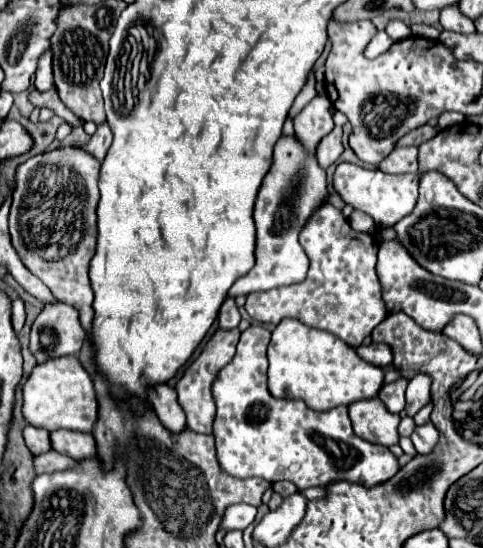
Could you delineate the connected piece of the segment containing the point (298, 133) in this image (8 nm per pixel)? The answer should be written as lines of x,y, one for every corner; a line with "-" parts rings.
315,96
293,120
295,124
295,138
299,144
315,154
317,144
325,134
333,130
333,118
331,118
331,102
327,98

